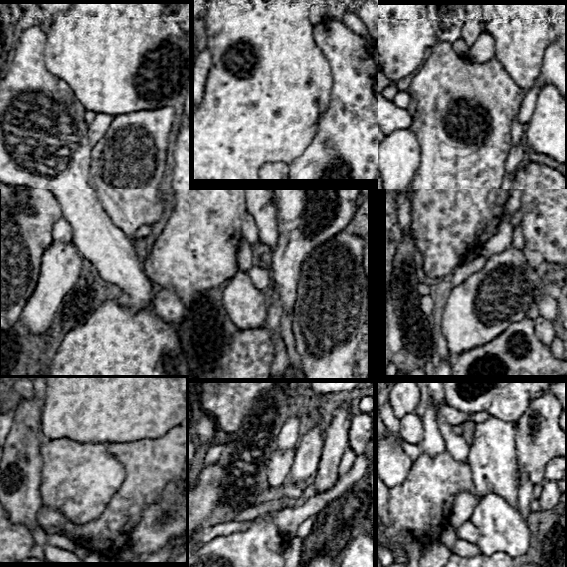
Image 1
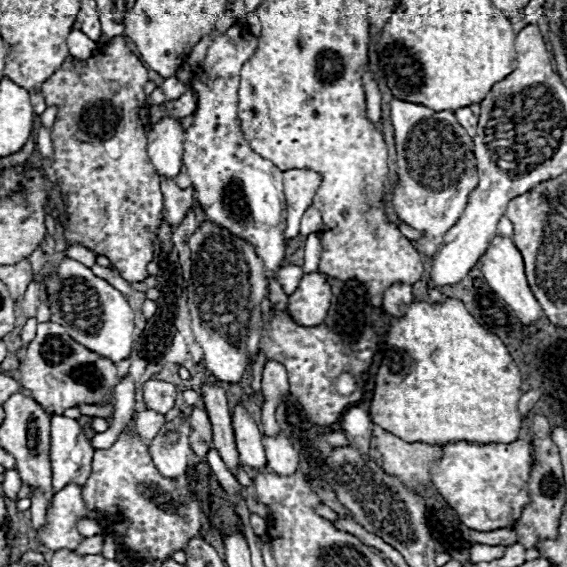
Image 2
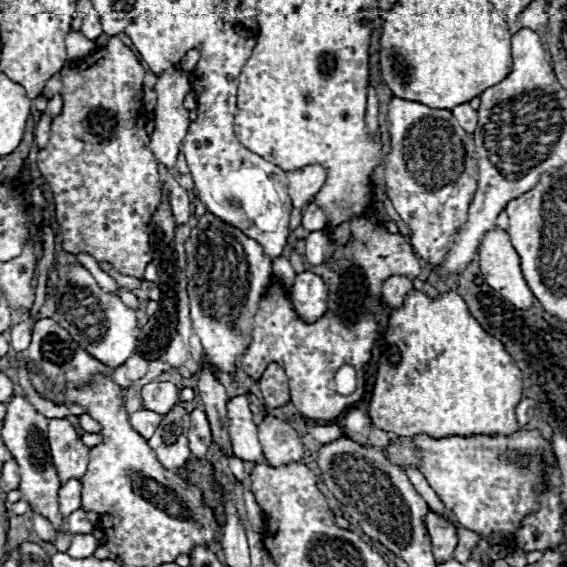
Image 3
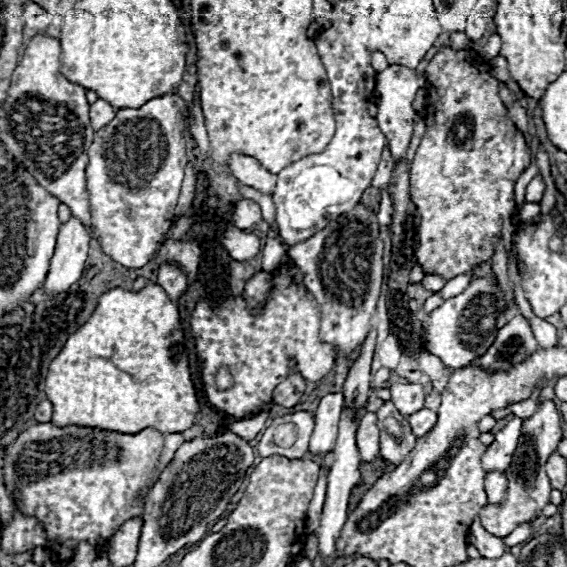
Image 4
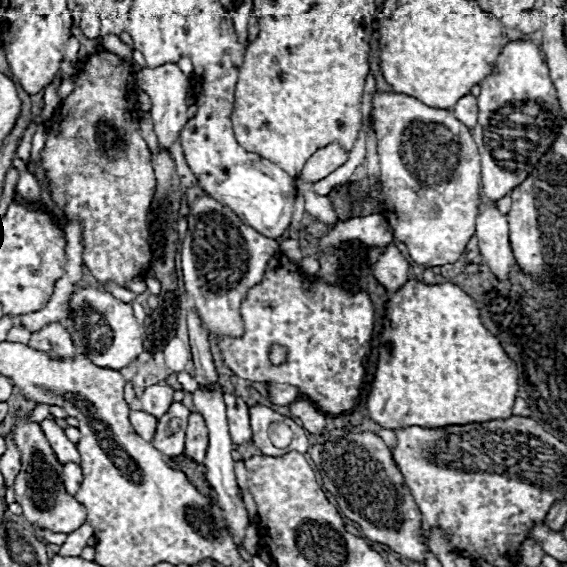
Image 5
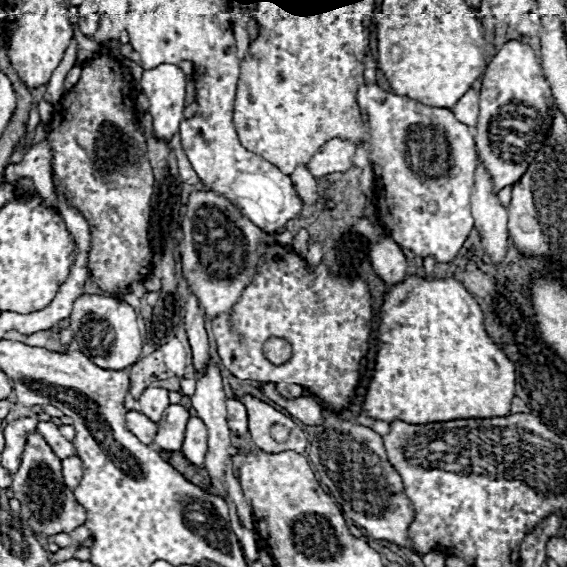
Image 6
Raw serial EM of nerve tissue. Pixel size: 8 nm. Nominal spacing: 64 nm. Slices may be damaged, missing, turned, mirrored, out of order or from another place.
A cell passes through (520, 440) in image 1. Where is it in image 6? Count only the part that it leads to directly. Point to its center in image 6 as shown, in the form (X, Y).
(48, 508)

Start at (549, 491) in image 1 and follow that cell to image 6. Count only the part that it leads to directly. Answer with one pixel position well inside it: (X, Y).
(15, 435)

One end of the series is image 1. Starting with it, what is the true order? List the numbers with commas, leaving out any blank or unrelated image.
1, 2, 3, 4, 5, 6

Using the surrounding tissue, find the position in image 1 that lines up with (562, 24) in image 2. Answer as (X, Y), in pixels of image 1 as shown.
(3, 27)

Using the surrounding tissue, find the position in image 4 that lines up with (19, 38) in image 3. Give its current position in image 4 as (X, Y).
(547, 38)

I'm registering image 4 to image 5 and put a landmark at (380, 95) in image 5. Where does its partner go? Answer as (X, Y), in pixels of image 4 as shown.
(186, 95)

